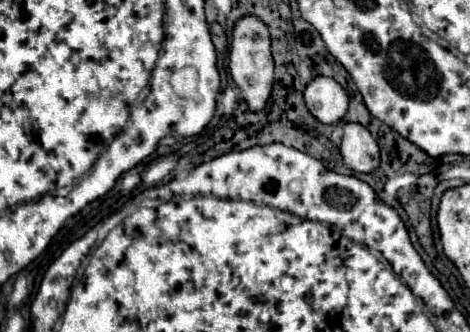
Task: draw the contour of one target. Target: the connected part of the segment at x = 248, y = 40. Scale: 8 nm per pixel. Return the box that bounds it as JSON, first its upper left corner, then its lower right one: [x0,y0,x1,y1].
[230,16,274,112]

